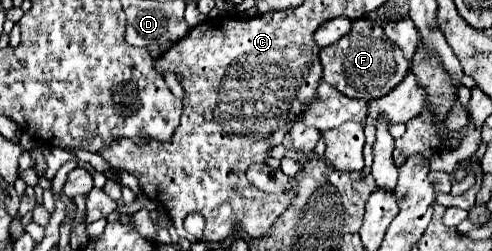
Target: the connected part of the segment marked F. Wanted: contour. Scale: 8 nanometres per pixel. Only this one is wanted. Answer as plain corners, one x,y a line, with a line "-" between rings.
355,19
349,35
343,35
335,45
321,49
319,53
323,65
323,81
333,85
347,97
355,99
379,99
387,95
409,71
409,61
403,51
385,39
383,27
371,19

